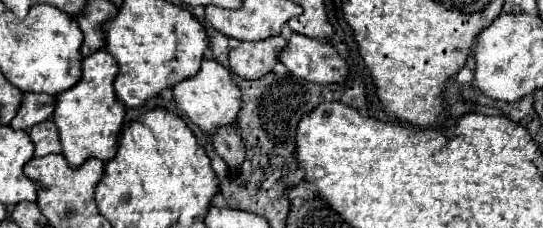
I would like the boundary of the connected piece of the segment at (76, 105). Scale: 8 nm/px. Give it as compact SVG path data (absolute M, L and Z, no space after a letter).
M98 49L82 61L82 77L78 79L78 85L56 95L52 119L60 133L62 155L72 167L80 167L90 157L108 161L116 153L116 139L126 113L126 107L114 95L112 81L116 73L118 67L114 63L114 57L104 49Z

